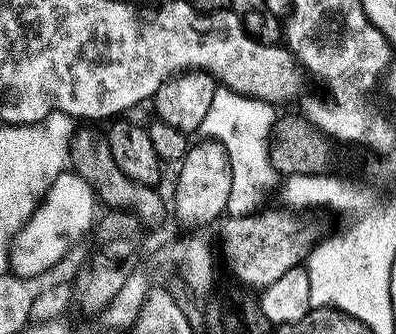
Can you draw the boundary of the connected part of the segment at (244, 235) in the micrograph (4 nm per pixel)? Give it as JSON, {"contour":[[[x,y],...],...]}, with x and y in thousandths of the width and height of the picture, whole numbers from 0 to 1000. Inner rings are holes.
{"contour":[[[732,623],[674,629],[609,647],[571,647],[548,668],[561,710],[561,760],[581,808],[621,856],[684,856],[717,814],[765,793],[768,775],[798,734],[793,677],[760,638]]]}

